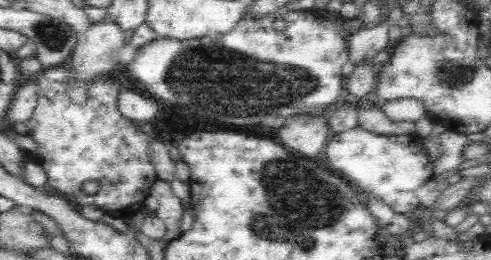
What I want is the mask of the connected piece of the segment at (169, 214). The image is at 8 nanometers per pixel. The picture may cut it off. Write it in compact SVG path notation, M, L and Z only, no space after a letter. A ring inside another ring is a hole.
M160 178L152 184L148 195L156 197L158 200L158 208L153 214L158 216L158 219L161 219L167 227L166 235L161 240L164 243L170 243L172 239L182 235L182 232L178 230L178 223L184 206L173 192L170 182L162 181Z

